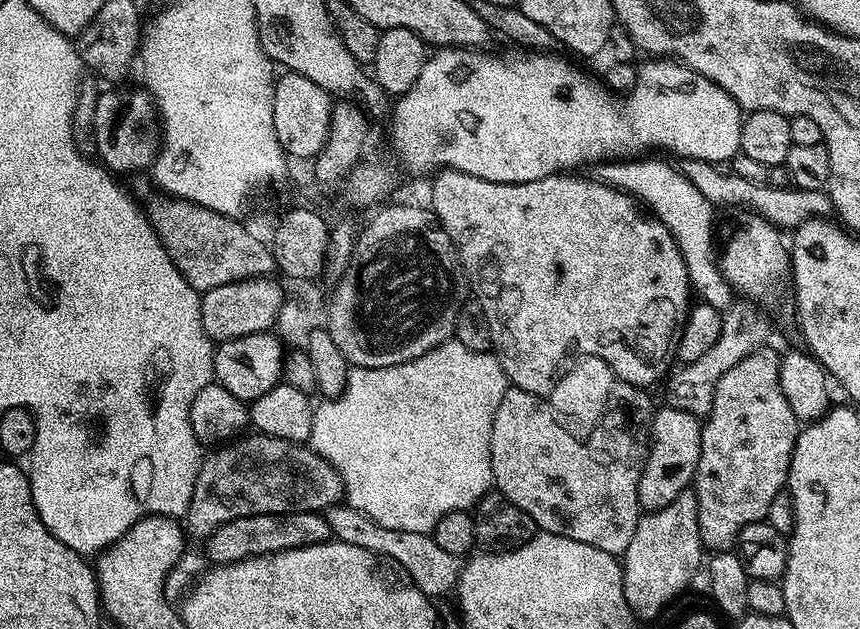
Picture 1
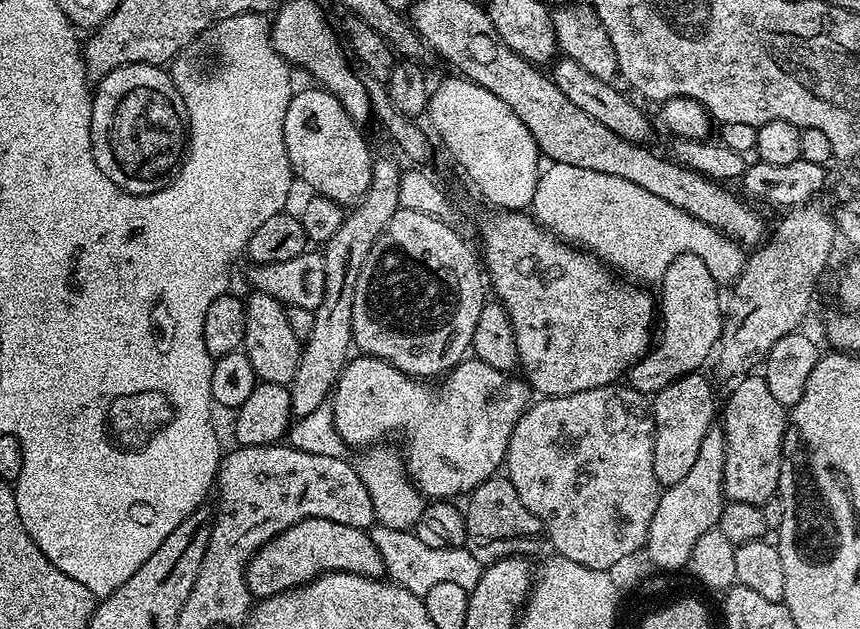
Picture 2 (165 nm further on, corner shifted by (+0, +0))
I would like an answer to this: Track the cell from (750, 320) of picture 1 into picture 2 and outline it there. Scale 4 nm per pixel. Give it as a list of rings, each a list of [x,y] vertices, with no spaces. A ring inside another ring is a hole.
[[[816,202],[789,208],[781,216],[784,217],[773,232],[771,229],[767,239],[747,253],[744,269],[731,285],[732,297],[726,300],[724,325],[714,353],[716,372],[724,380],[751,373],[755,369],[752,367],[763,361],[778,338],[786,338],[786,334],[801,327],[812,304],[816,275],[827,266],[832,247],[838,244],[836,230],[829,217],[827,220],[820,213]]]

